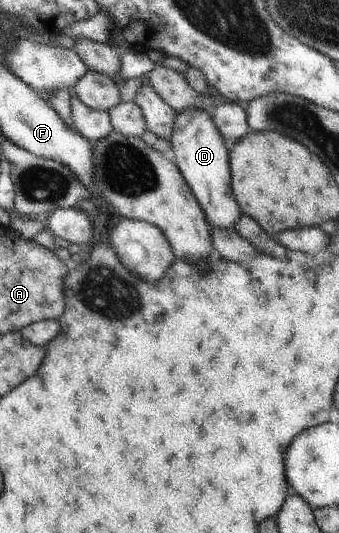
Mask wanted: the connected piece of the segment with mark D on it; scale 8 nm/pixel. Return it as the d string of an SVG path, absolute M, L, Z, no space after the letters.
M190 107L177 113L171 134L171 148L176 156L176 166L198 199L212 227L232 227L240 219L242 210L237 203L231 185L229 151L225 138L214 124L212 110Z

